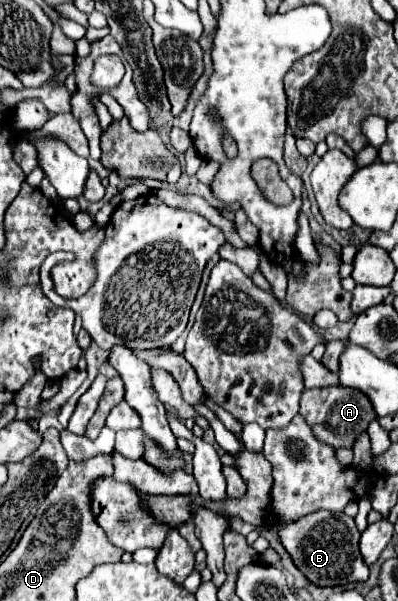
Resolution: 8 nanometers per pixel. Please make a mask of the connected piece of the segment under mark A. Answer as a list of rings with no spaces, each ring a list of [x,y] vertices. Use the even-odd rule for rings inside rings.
[[[327,386],[305,390],[301,396],[301,416],[311,426],[317,440],[329,444],[331,448],[353,448],[357,436],[369,428],[369,424],[377,418],[373,412],[371,400],[353,388],[345,386]]]

